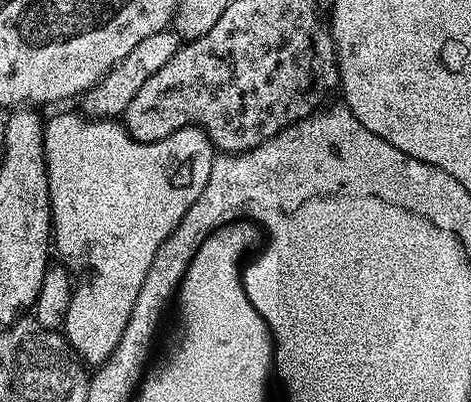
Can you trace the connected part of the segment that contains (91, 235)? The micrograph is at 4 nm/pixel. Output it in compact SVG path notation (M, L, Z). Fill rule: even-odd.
M62 112L59 116L52 117L51 120L49 117L44 124L46 130L46 137L44 138L46 168L50 172L52 248L57 255L59 252L67 260L65 263L69 265L73 275L76 277L64 325L65 338L70 343L70 347L74 349L79 360L87 365L101 366L106 363L106 359L116 350L116 346L128 326L128 318L132 318L132 306L136 306L136 298L140 294L140 286L144 286L144 278L148 278L148 270L152 266L160 246L164 246L164 242L174 233L176 226L180 226L184 214L188 214L188 210L192 210L192 202L196 202L196 198L200 198L200 194L204 194L204 186L208 186L208 174L212 174L212 162L216 155L216 149L201 128L193 126L181 128L173 137L172 142L141 144L139 140L134 140L129 136L125 127L117 119L100 120L87 118L85 115L75 112Z

